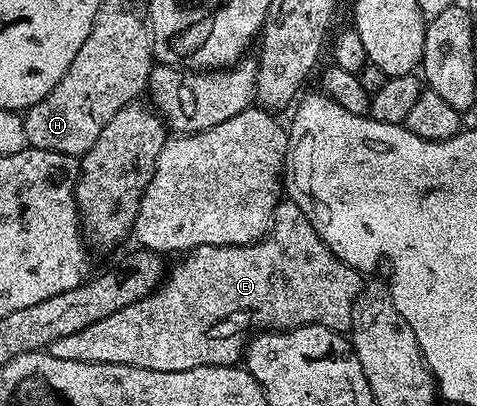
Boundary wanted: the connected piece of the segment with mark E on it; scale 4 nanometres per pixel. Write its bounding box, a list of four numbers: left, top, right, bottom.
[45,201,361,371]

